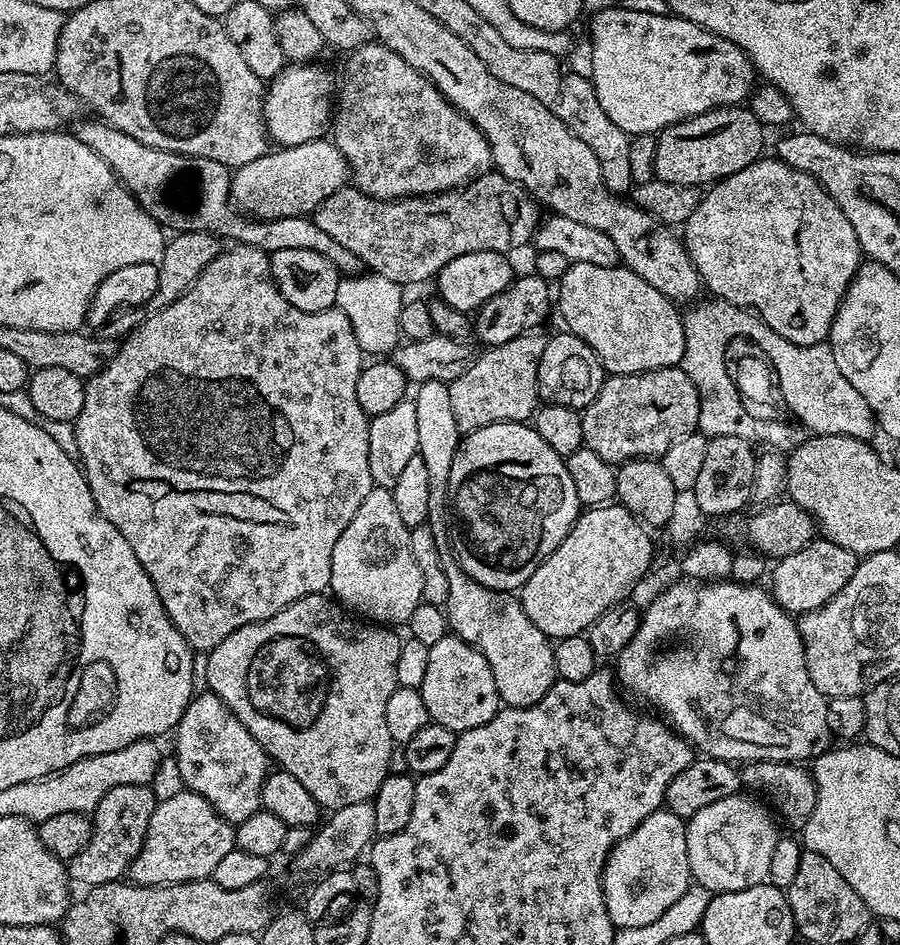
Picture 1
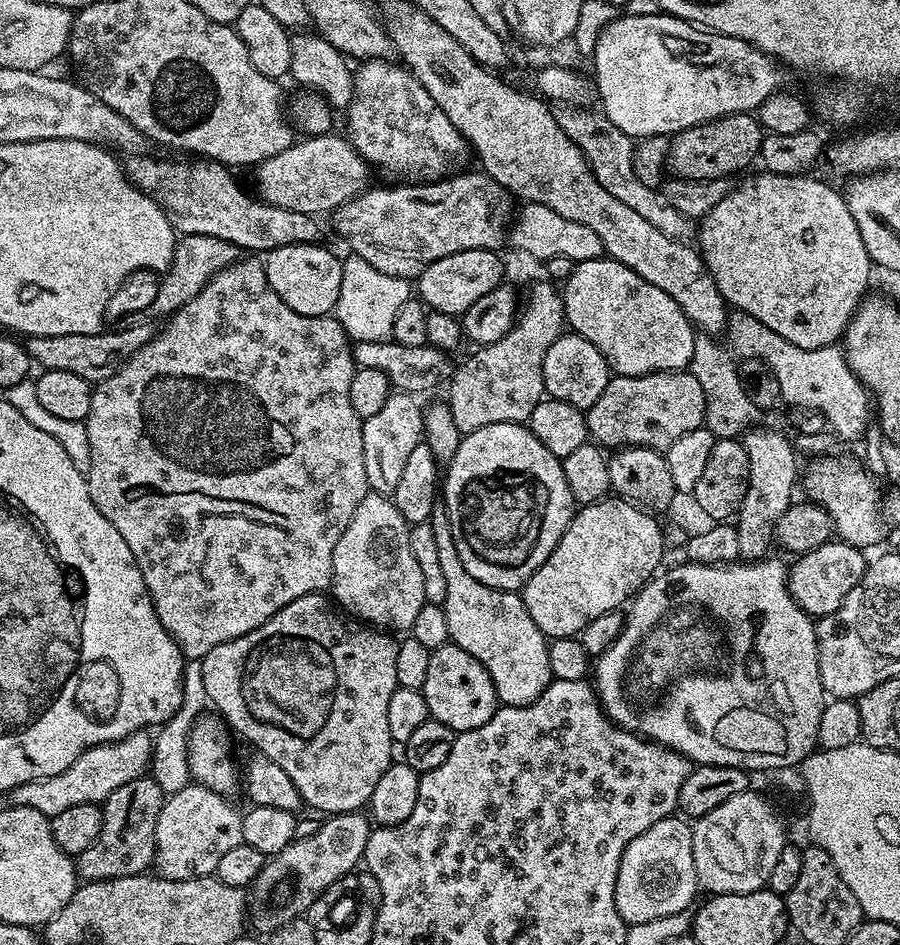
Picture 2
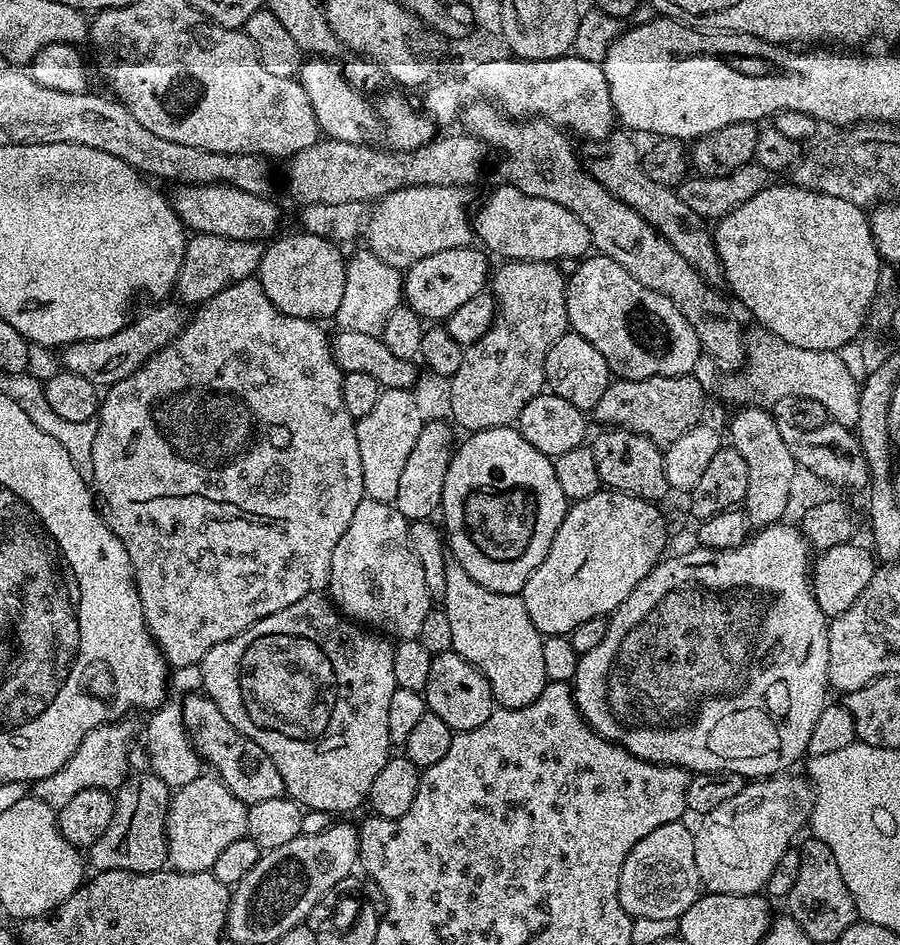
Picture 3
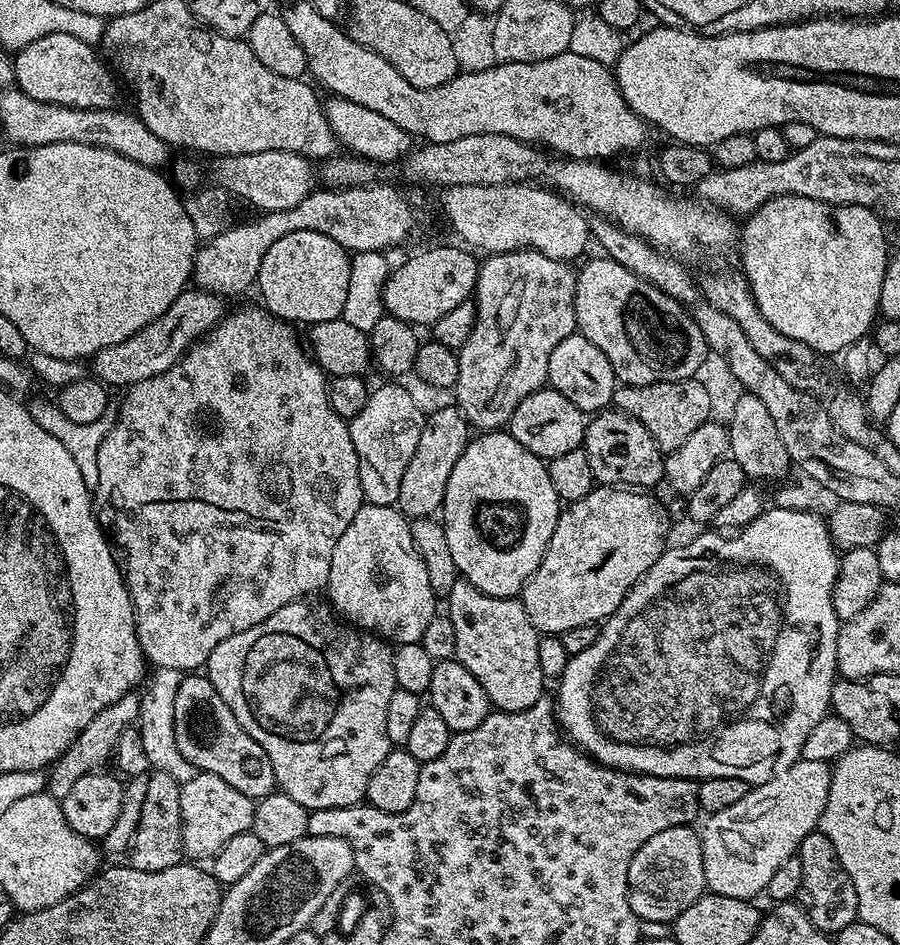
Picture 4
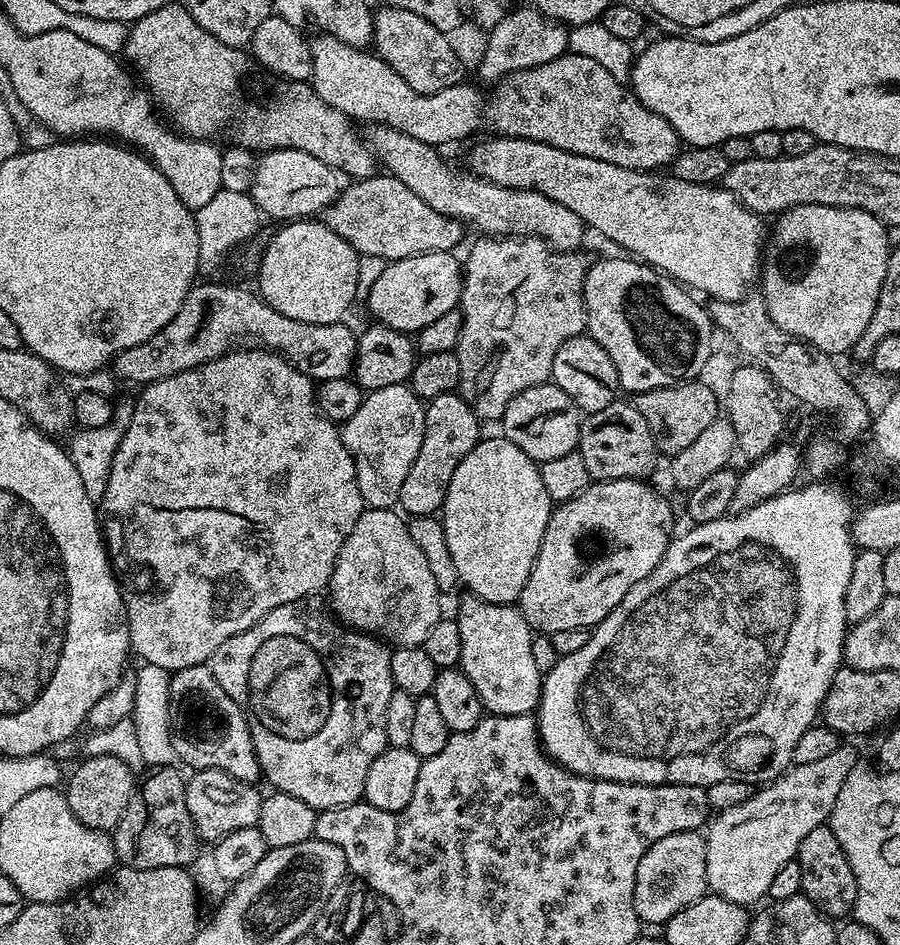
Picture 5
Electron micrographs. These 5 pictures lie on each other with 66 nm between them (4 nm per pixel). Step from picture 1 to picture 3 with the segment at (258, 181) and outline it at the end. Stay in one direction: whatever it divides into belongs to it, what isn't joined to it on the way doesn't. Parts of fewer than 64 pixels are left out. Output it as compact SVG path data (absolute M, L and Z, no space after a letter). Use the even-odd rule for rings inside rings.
M457 131L457 136L437 135L429 144L423 144L414 152L397 152L395 150L376 150L367 143L351 144L341 140L321 138L314 146L306 146L306 150L296 152L287 161L288 192L294 199L305 204L333 204L334 202L350 202L351 200L375 202L386 194L403 188L414 186L472 186L472 183L484 172L484 163L488 160L490 149L487 144L467 132Z

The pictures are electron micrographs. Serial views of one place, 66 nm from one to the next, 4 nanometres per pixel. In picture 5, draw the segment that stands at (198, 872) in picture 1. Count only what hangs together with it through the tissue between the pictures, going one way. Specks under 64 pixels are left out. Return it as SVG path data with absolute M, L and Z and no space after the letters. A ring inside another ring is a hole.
M201 768L187 777L186 810L190 810L190 818L196 823L196 835L204 842L221 840L226 834L243 828L254 828L258 822L262 792L256 784L238 782L238 778L230 778L222 770Z

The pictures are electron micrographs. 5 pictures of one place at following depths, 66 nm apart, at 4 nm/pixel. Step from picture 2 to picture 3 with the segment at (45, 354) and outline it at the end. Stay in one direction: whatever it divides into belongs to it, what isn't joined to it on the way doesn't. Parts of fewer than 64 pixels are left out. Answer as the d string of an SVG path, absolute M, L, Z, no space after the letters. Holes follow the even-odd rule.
M156 302L149 312L144 312L140 317L129 319L118 334L110 334L110 338L94 338L83 340L73 344L65 344L59 353L63 371L79 374L81 378L87 378L94 382L97 388L107 390L113 384L122 382L122 378L130 378L134 370L142 367L146 361L158 350L167 346L178 333L184 329L190 319L190 312L183 303L164 304L168 302Z

